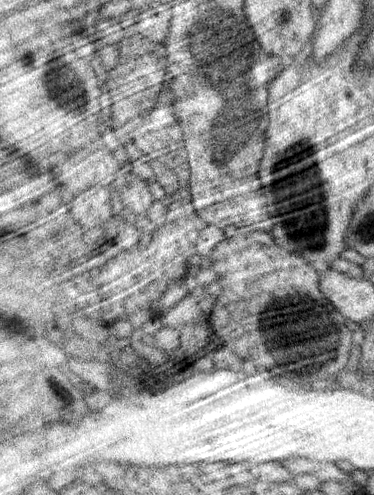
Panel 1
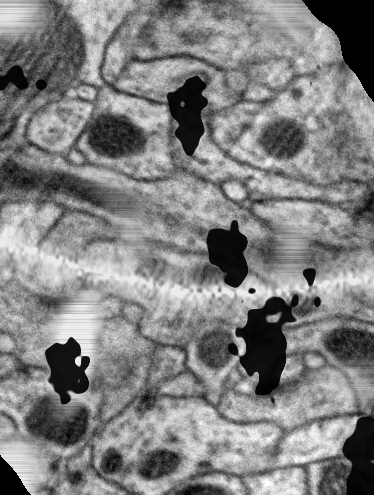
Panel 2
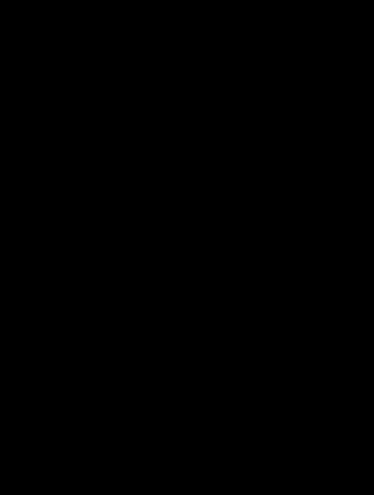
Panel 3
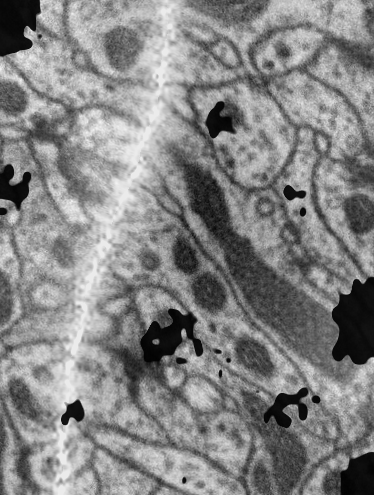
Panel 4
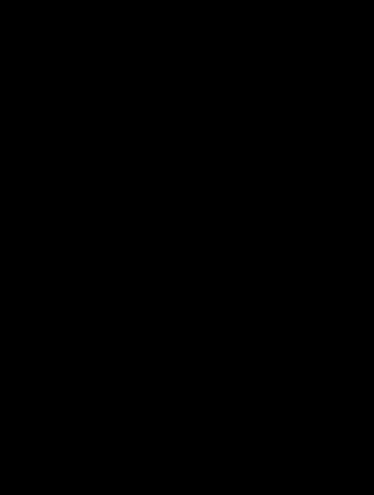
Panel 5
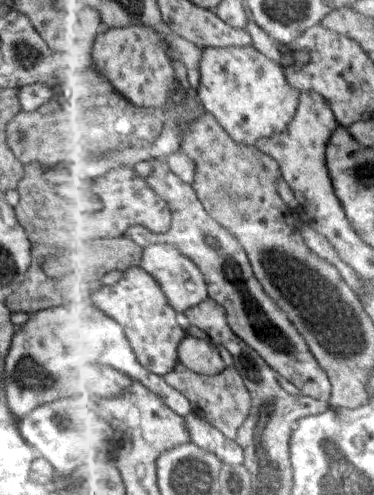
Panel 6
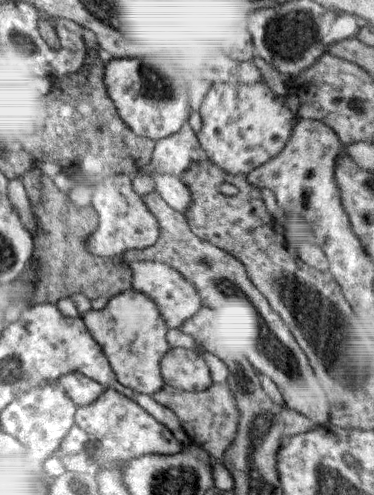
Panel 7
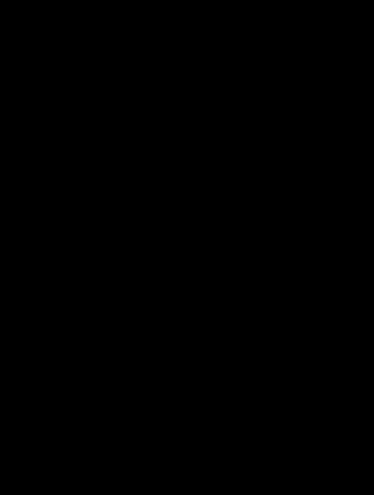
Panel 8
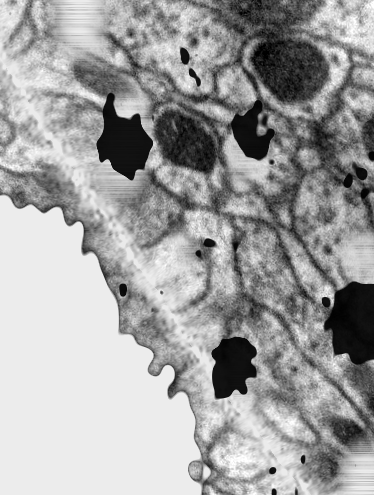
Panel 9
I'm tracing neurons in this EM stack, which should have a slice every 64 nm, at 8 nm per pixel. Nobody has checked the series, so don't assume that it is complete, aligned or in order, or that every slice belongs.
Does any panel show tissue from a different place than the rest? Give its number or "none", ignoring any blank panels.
1

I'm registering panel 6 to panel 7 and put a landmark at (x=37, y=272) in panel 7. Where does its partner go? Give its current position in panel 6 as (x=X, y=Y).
(x=40, y=278)

